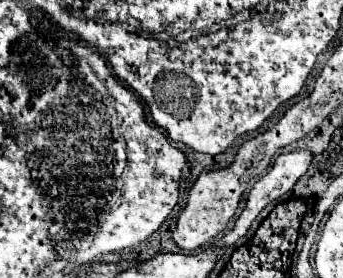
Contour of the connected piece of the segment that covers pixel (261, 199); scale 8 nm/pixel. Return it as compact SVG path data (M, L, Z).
M293 150L293 152L279 154L279 156L275 158L275 162L273 162L271 170L269 170L261 180L255 182L253 190L251 190L249 196L247 196L247 202L245 202L243 212L241 212L239 218L235 220L235 226L233 226L233 228L228 231L215 246L231 246L242 238L247 233L249 226L251 226L251 222L257 218L257 214L259 214L259 212L261 212L269 202L273 202L273 200L277 200L279 196L291 192L291 188L295 186L295 182L297 182L297 180L307 172L307 168L309 168L309 164L311 164L311 158L313 158L313 156L311 156L309 150Z

